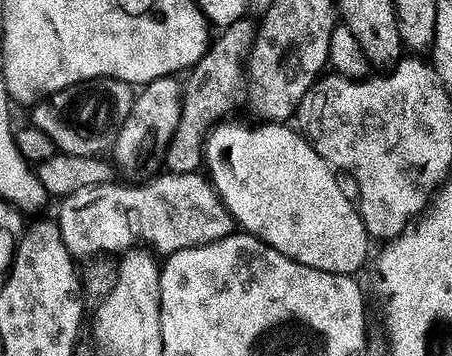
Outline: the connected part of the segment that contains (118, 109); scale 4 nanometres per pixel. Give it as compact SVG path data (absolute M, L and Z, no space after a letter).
M97 77L94 81L86 81L80 87L74 87L71 89L60 89L57 93L52 94L44 103L38 104L36 106L37 109L33 113L33 121L38 125L39 128L42 129L43 132L46 133L47 136L50 137L51 140L54 141L54 146L60 147L65 151L76 151L79 153L86 153L89 157L96 157L98 155L104 154L107 149L107 137L105 141L105 133L112 134L114 132L115 126L118 124L120 118L126 117L129 113L129 108L133 105L133 98L135 96L134 90L130 85L127 84L126 81L120 81L119 79L115 79L114 77Z

